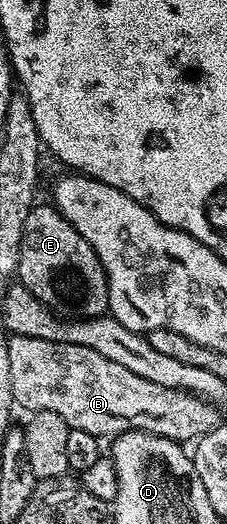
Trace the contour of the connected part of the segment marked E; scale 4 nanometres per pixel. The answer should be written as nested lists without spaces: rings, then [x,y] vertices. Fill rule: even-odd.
[[[46,204],[35,206],[24,222],[17,279],[40,303],[63,318],[91,320],[107,315],[110,291],[106,271],[96,250],[74,229],[72,222],[64,218],[64,214]]]

